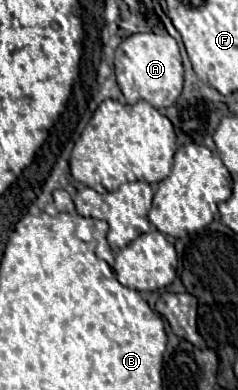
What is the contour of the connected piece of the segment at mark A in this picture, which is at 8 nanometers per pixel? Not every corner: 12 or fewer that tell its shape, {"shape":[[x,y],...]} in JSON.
{"shape":[[130,35],[114,67],[128,105],[174,105],[184,83],[176,39]]}

